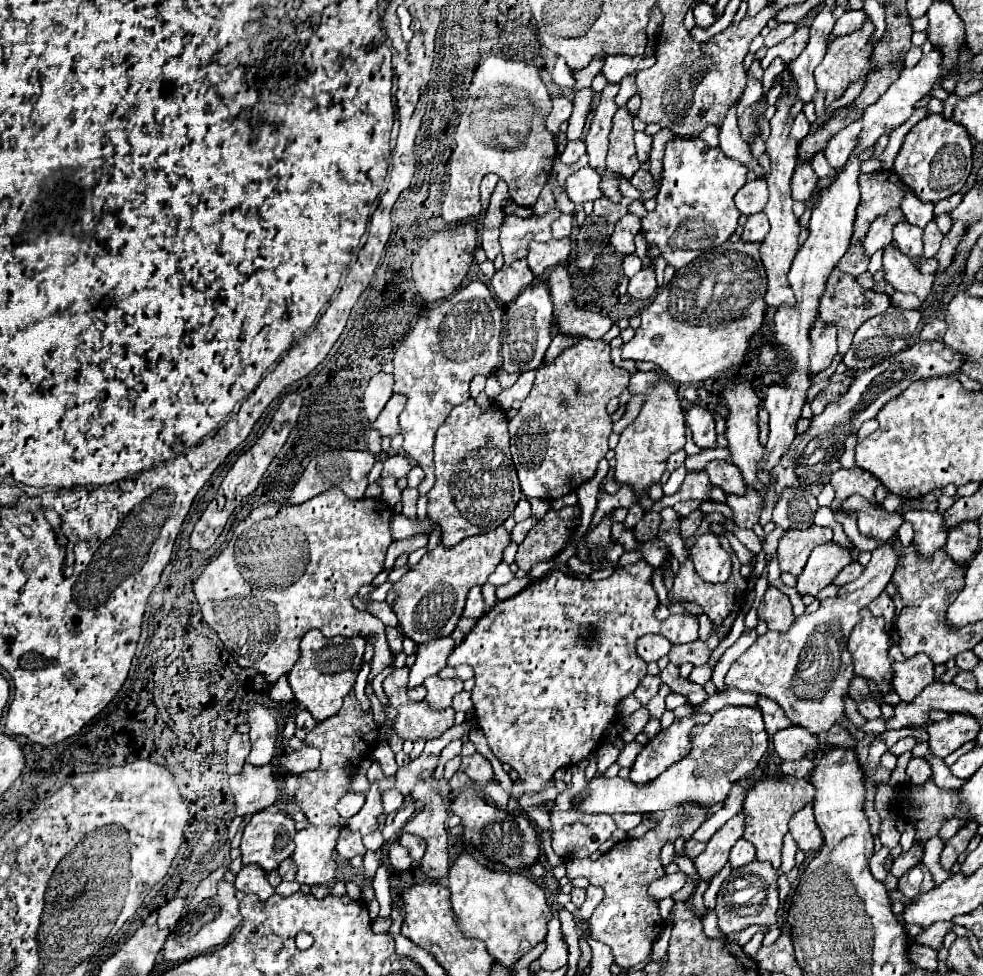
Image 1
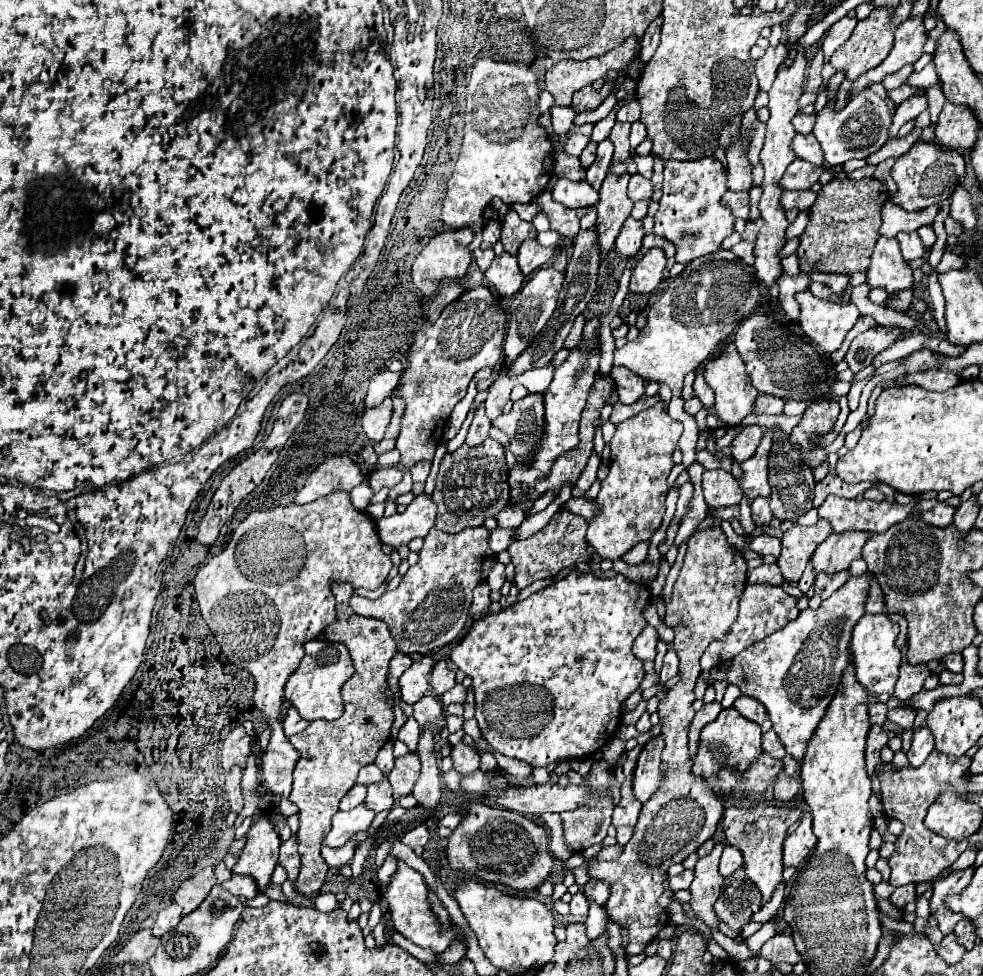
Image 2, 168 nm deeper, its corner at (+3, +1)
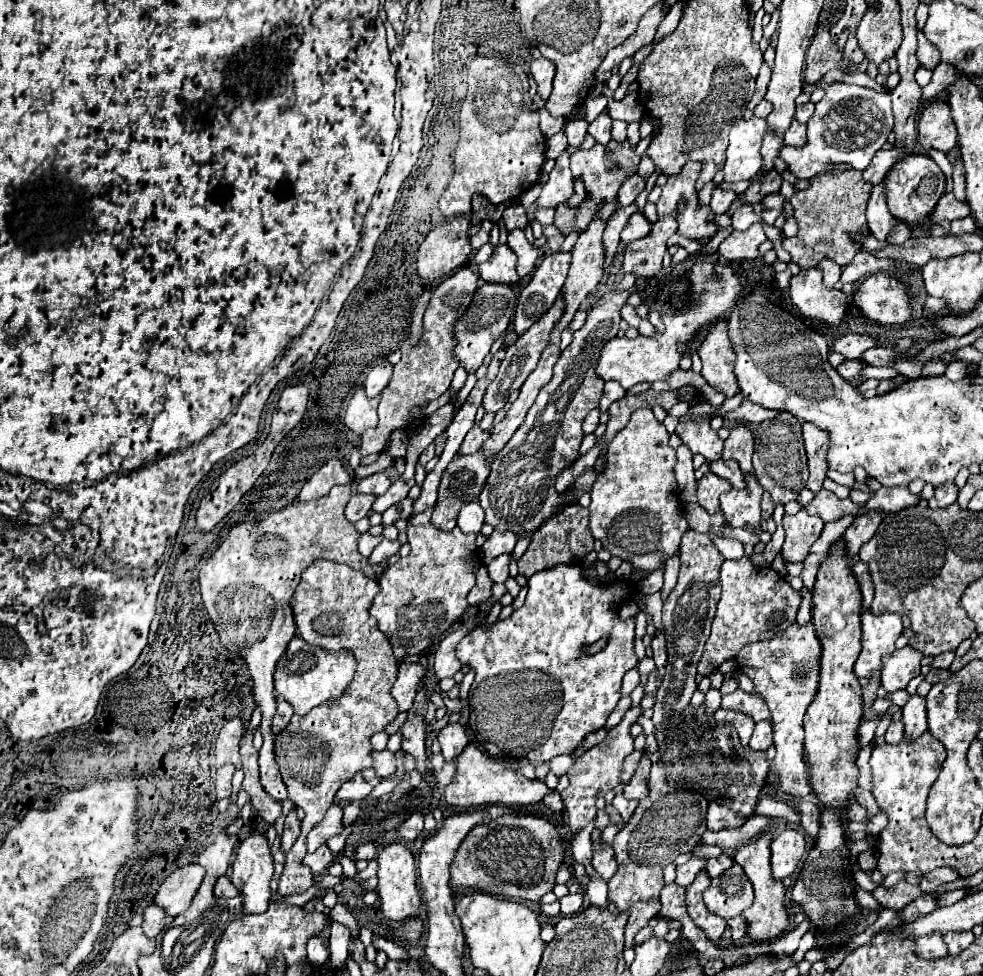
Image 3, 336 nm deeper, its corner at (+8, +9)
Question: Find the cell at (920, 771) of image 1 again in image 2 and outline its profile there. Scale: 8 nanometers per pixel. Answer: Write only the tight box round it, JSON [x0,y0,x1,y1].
[906,724,934,768]

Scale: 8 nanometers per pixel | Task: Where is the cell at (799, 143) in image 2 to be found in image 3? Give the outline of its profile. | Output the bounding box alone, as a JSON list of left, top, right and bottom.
[783,118,807,146]

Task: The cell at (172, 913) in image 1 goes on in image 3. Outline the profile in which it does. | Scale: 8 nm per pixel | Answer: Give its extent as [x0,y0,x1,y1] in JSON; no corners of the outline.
[143,904,173,938]

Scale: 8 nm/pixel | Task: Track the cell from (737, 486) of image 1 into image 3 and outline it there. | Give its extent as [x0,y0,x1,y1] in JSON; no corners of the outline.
[697,472,733,514]

